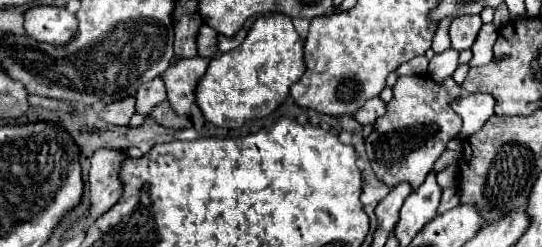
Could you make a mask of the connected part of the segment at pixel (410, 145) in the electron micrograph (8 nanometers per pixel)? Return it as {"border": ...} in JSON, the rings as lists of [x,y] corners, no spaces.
{"border":[[[429,74],[401,76],[393,86],[393,100],[387,104],[387,114],[375,120],[375,132],[367,136],[365,146],[375,176],[389,188],[399,182],[409,182],[419,188],[433,164],[445,152],[447,142],[461,132],[461,118],[453,112],[451,102],[461,96],[461,84],[453,78],[435,82]]]}

